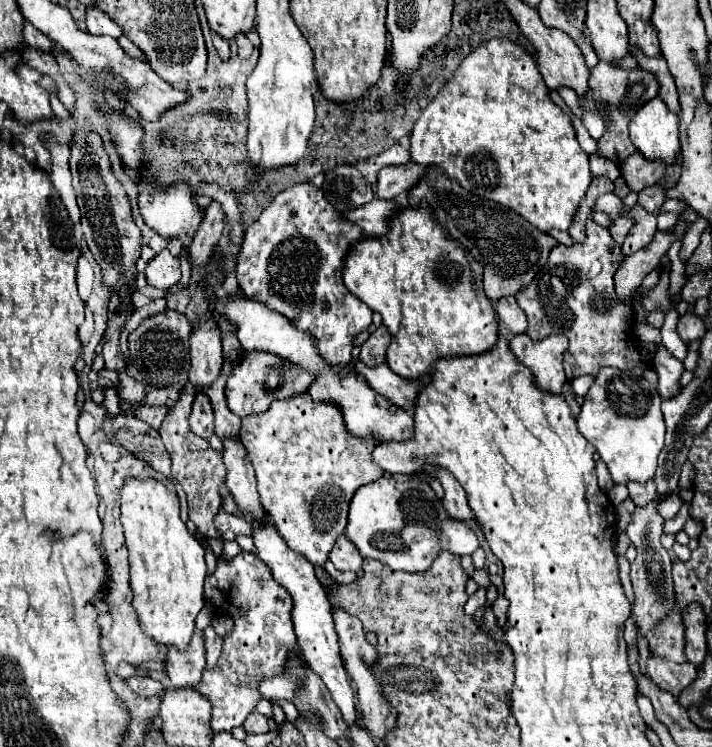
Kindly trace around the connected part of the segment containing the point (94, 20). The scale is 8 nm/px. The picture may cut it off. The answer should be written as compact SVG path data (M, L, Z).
M87 7L85 21L87 21L87 31L91 35L109 35L109 37L115 37L115 39L119 39L123 35L121 27L109 15L99 11L97 7Z

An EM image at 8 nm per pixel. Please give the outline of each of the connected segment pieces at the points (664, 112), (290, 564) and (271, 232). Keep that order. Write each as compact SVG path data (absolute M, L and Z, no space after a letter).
M655 97L633 115L629 137L647 159L663 159L673 165L679 153L679 117L667 109L661 97Z
M265 521L263 525L257 525L251 533L257 549L257 557L261 557L273 571L273 577L279 585L283 585L289 595L293 597L293 623L295 623L295 635L297 635L297 645L301 649L301 655L305 657L307 665L319 673L321 681L329 689L335 705L341 709L343 719L353 725L357 711L355 711L355 695L349 683L349 677L345 673L341 655L339 655L339 643L337 643L337 633L333 625L333 615L331 615L331 605L327 601L323 585L317 581L313 575L313 565L303 557L301 553L289 549L285 545L285 539L277 533L277 529Z
M309 183L293 185L279 193L259 215L259 219L245 231L235 267L239 289L247 297L261 301L265 307L293 321L301 331L307 331L311 337L315 337L317 349L321 357L325 357L325 361L333 365L351 363L353 337L371 325L373 315L373 311L361 299L353 297L349 289L345 289L341 277L343 259L349 247L361 237L363 237L361 229L349 221L343 221L341 213L335 211L333 205L325 201L321 189Z

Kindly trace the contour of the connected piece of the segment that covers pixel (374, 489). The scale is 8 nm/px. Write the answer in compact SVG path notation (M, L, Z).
M381 477L375 483L363 485L355 491L349 505L349 523L345 535L357 545L363 557L377 559L395 571L409 571L409 573L429 569L429 565L441 551L451 551L455 555L471 555L479 547L477 535L459 519L449 517L449 513L443 509L443 503L435 497L435 491L427 483L423 481L399 483L387 477Z

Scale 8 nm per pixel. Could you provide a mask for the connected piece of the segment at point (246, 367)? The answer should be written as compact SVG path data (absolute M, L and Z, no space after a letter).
M247 351L243 359L233 367L231 375L227 377L227 387L225 387L227 405L239 417L263 413L269 409L269 405L275 399L285 399L295 393L303 393L309 389L313 381L315 381L313 373L305 373L305 369L301 369L299 365L293 365L291 361L285 361L273 353L261 353L261 351L249 353Z

